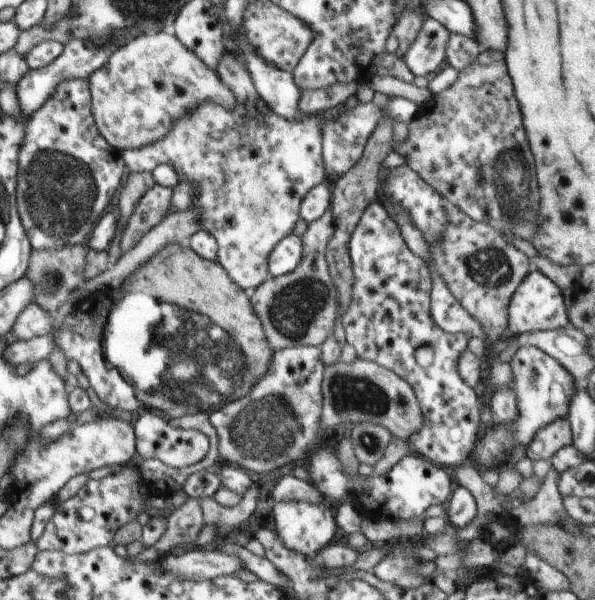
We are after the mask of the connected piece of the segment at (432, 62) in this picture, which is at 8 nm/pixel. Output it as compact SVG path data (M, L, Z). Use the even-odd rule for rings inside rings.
M433 18L425 19L414 44L406 53L407 67L416 76L430 78L436 74L445 65L446 45L450 34L439 21Z

